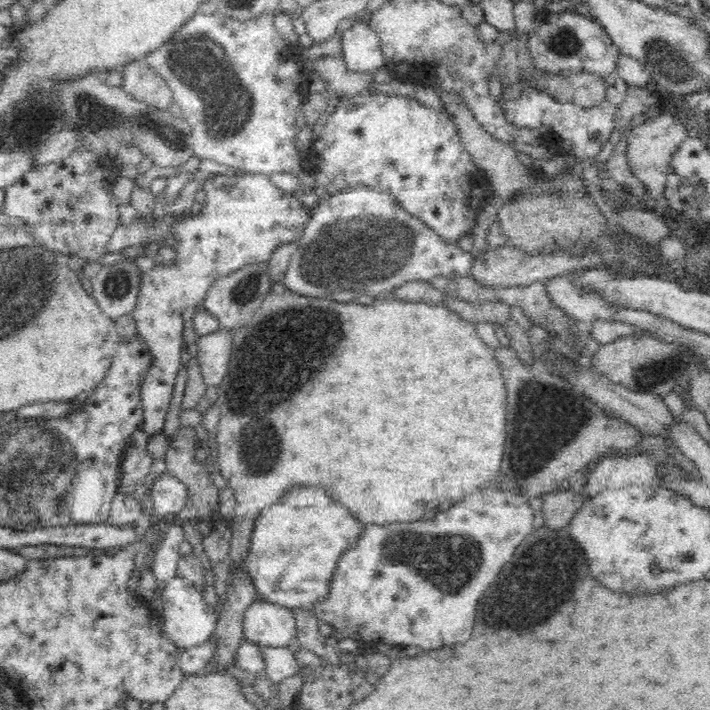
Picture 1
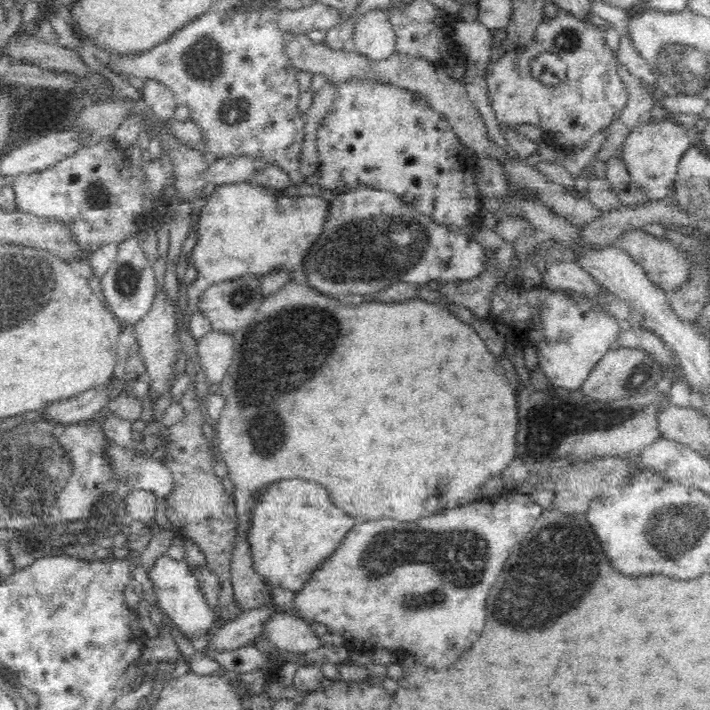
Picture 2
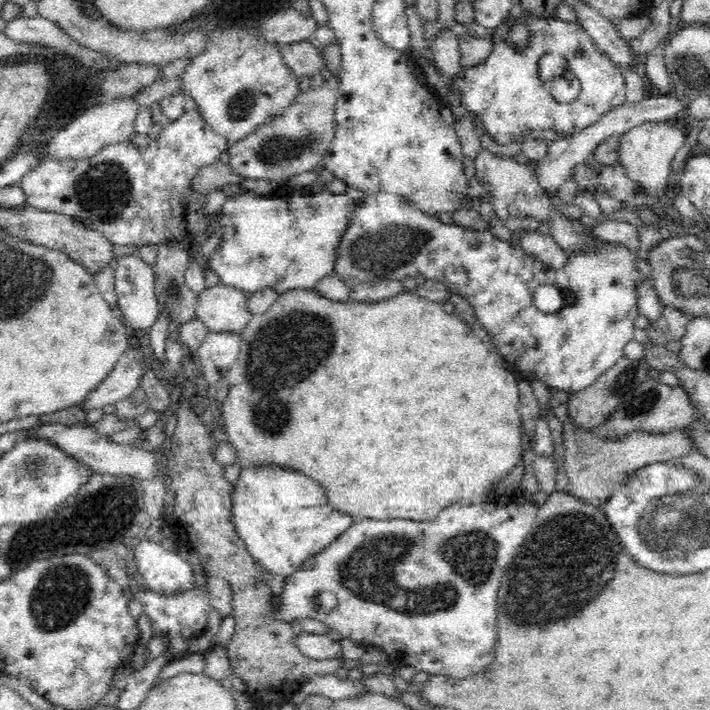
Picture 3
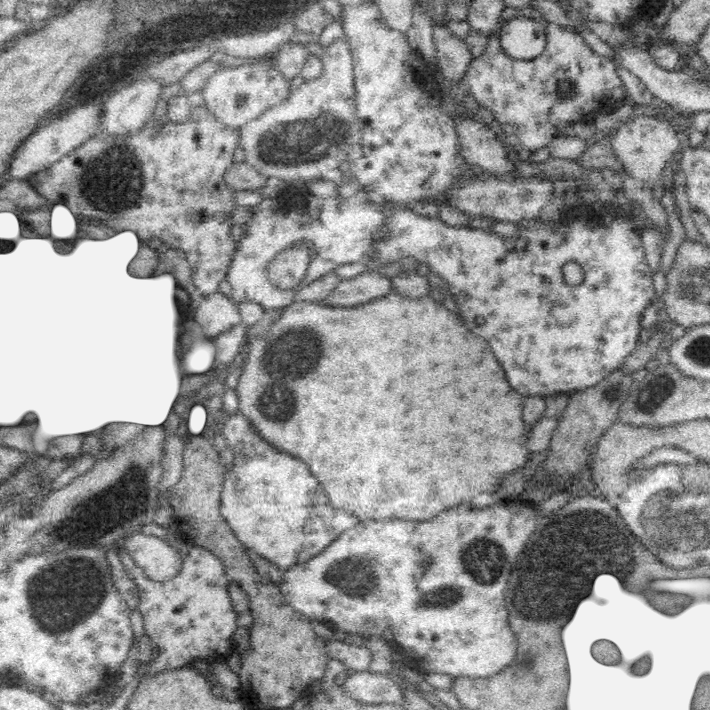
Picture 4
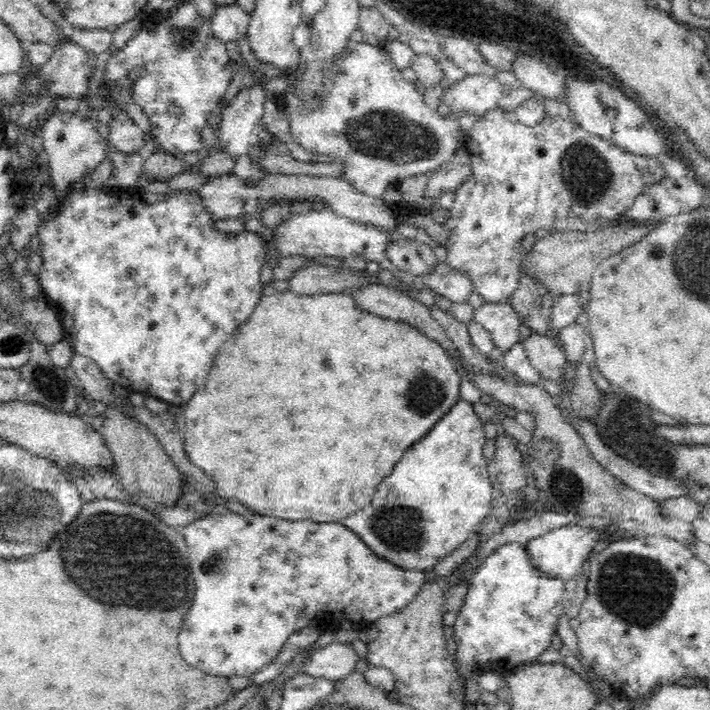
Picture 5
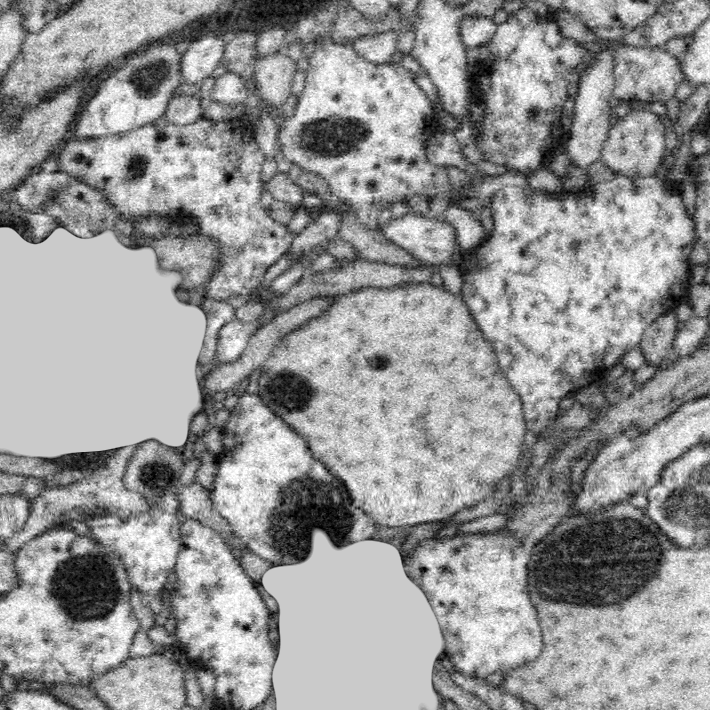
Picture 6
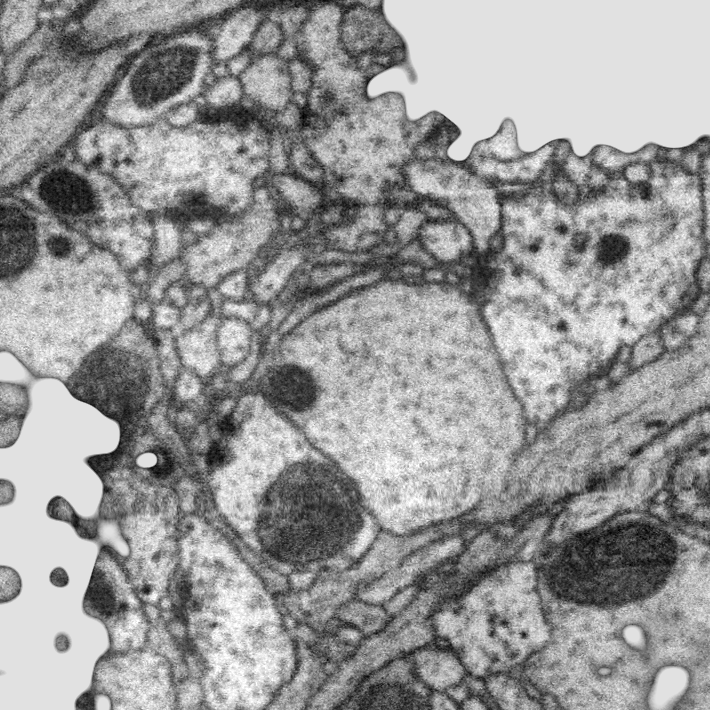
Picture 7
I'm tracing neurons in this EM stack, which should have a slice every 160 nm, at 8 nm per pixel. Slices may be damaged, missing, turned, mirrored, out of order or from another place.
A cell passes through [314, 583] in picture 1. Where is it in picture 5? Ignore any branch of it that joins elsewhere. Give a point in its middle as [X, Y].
[440, 490]

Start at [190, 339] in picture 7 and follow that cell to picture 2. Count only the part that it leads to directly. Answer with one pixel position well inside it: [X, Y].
[230, 305]

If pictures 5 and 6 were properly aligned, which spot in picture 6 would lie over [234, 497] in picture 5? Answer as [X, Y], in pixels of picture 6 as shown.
[475, 497]

